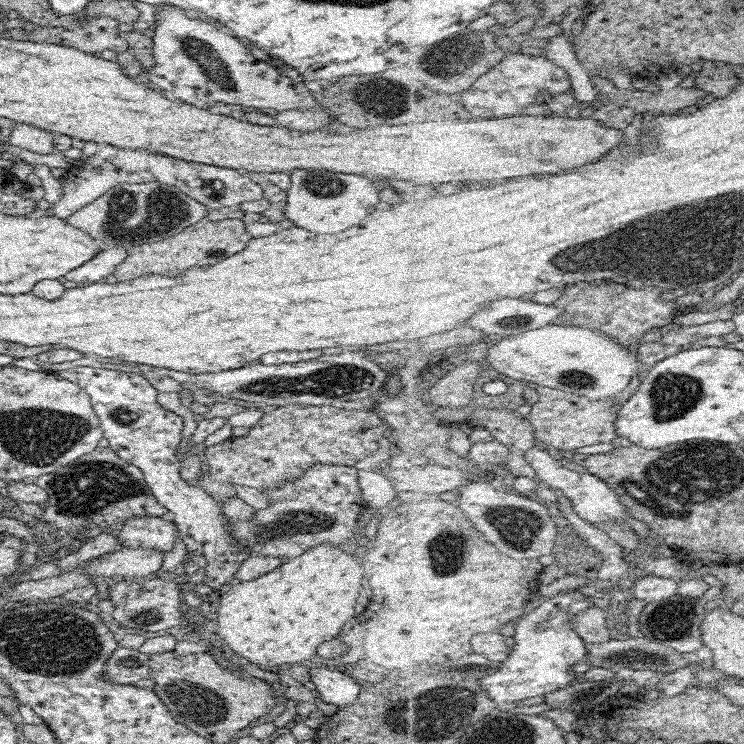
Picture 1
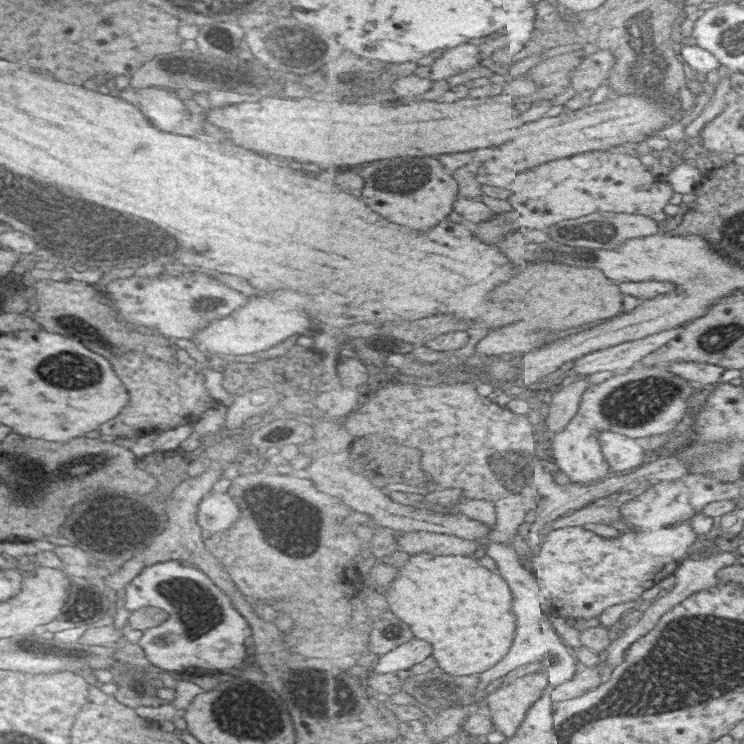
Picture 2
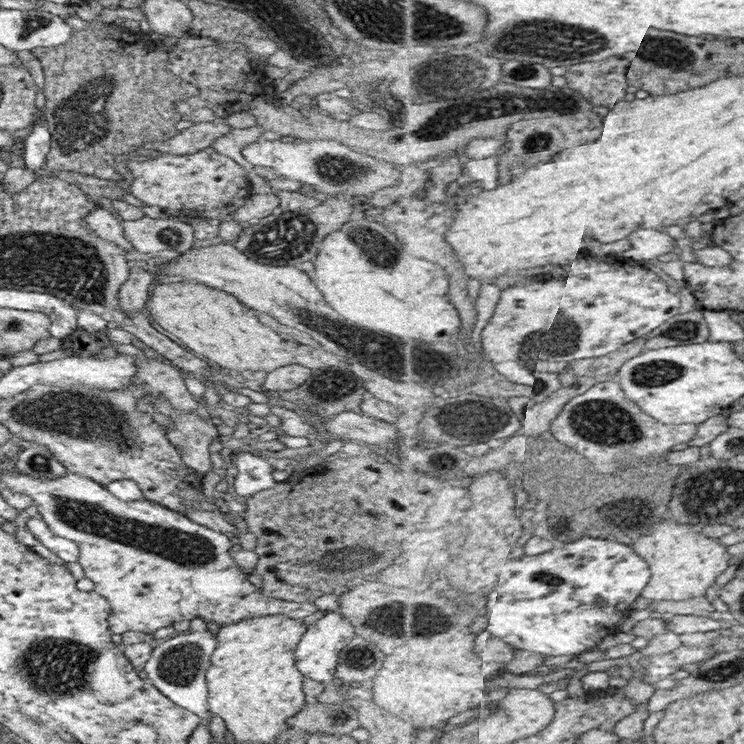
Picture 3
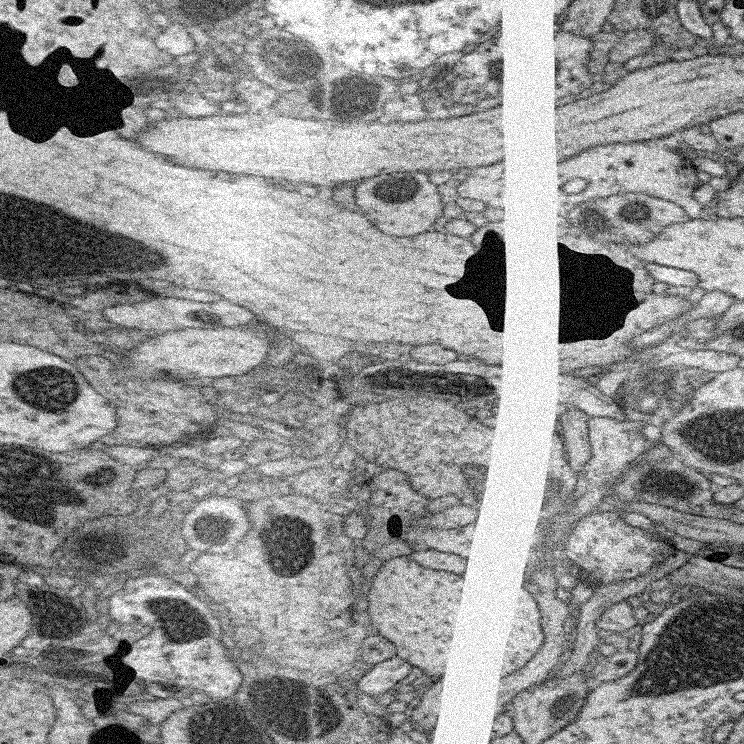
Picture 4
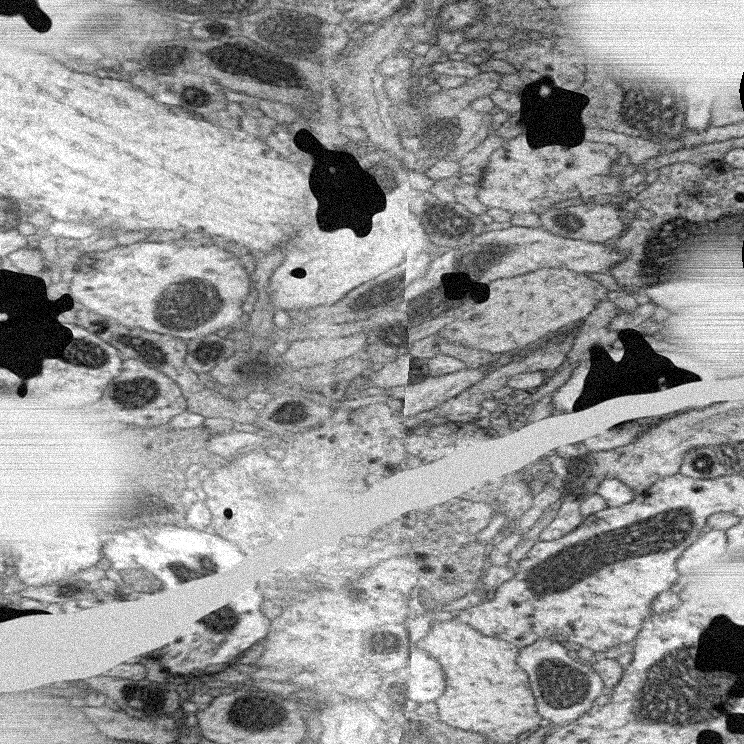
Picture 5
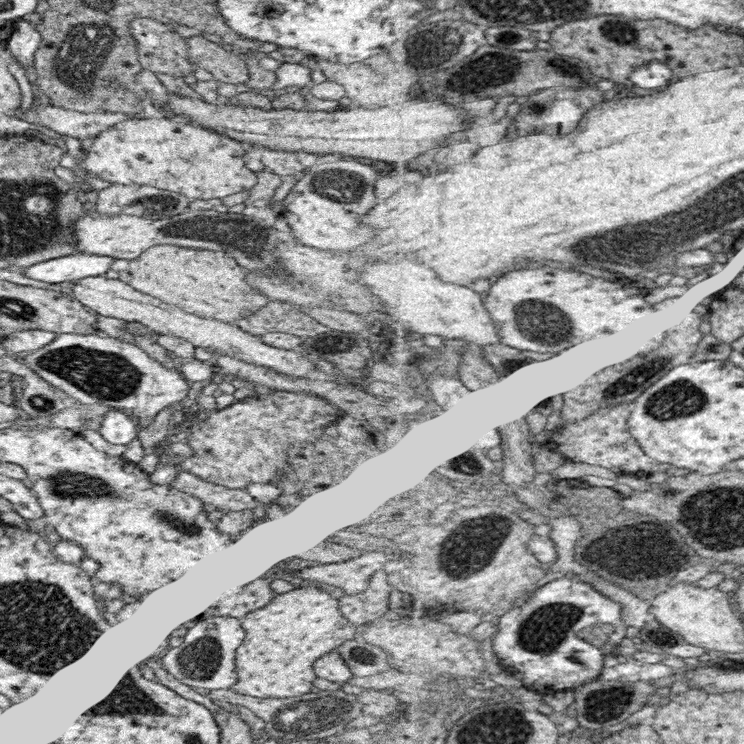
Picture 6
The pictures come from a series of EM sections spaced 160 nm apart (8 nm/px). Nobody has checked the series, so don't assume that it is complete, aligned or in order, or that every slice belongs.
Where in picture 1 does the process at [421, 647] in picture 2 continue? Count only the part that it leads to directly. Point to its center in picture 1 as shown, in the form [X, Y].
[335, 687]

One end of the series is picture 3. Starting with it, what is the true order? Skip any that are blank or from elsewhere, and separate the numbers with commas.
3, 5, 6, 2, 4, 1

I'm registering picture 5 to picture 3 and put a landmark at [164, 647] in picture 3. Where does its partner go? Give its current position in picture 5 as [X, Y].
[581, 668]

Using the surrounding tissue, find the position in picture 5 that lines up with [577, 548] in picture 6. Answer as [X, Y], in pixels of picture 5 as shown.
[169, 498]

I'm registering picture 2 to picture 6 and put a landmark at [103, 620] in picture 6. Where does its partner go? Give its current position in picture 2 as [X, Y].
[629, 656]

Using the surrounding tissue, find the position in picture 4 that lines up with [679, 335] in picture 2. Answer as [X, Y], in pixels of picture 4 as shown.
[706, 321]

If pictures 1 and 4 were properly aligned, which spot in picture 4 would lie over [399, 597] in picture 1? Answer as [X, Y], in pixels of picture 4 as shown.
[328, 595]

